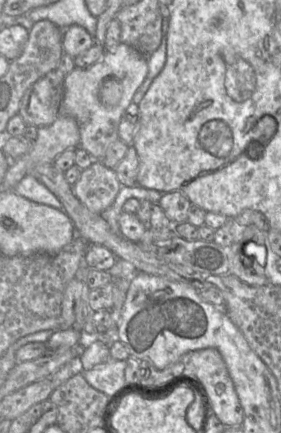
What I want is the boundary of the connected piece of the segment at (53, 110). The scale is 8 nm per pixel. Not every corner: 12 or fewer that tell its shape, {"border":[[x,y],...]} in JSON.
{"border":[[52,70],[25,91],[25,125],[49,126],[60,115],[64,78]]}

